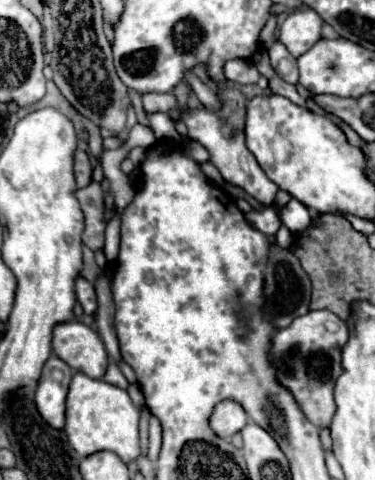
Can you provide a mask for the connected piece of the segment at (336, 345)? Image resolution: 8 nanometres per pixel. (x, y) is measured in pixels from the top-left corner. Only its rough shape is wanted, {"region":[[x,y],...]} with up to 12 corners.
{"region":[[308,311],[272,339],[278,381],[328,427],[348,323]]}

